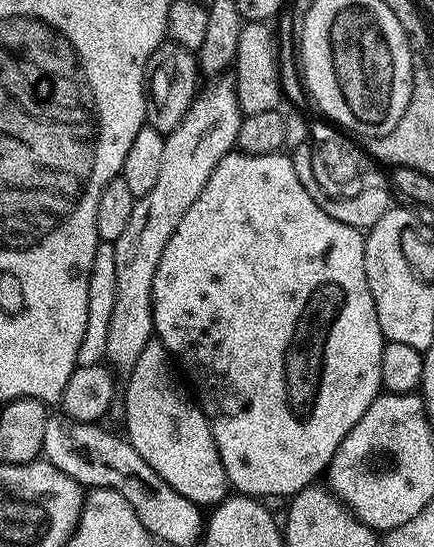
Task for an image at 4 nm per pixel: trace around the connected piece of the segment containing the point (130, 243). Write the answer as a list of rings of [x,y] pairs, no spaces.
[[[213,78],[193,98],[187,114],[168,133],[159,165],[159,179],[147,194],[136,197],[131,218],[123,234],[112,241],[115,250],[115,310],[111,314],[111,327],[107,330],[107,350],[104,359],[117,374],[128,374],[139,362],[143,346],[154,339],[153,283],[163,246],[167,246],[175,226],[183,222],[183,214],[191,210],[191,202],[203,194],[207,178],[219,166],[224,156],[237,147],[237,135],[242,111],[237,88],[232,79]]]

